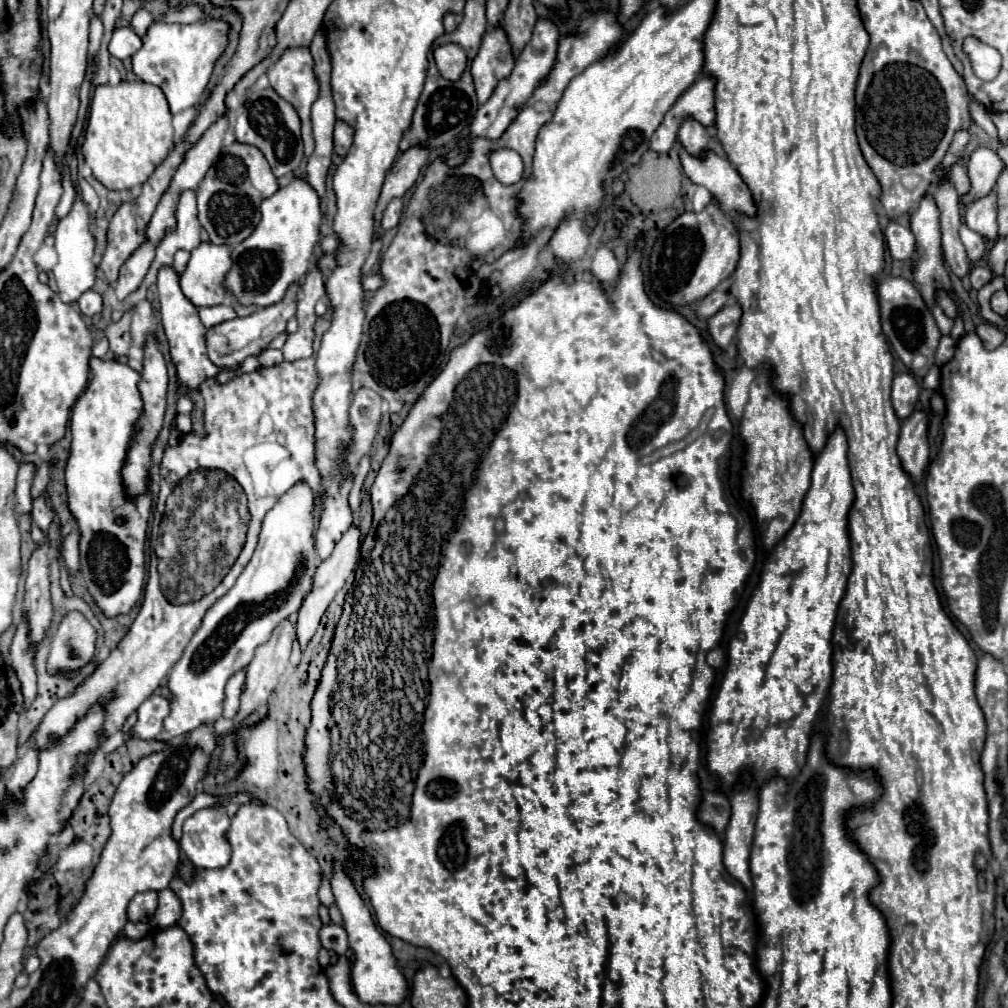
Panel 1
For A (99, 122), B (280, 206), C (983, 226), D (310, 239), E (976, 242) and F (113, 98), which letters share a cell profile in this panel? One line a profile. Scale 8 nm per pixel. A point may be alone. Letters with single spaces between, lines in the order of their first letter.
A F
B D
C
E

